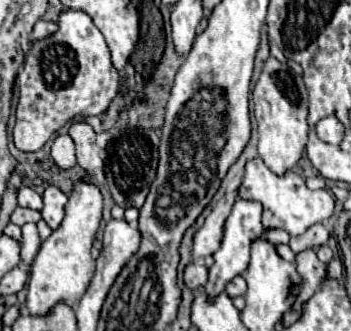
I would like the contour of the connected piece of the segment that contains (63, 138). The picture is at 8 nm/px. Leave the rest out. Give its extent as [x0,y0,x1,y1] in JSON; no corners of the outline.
[51,134,75,170]

